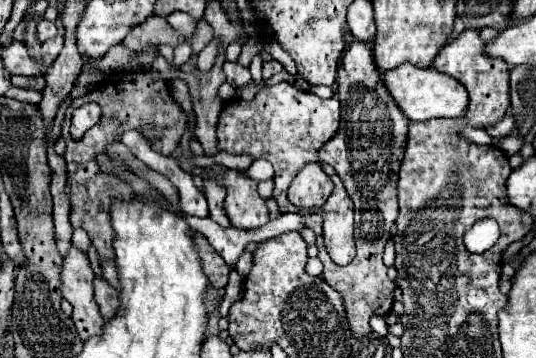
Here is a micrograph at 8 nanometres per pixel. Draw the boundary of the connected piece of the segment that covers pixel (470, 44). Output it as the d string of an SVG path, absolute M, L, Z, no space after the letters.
M466 28L460 32L454 40L450 40L440 54L434 60L434 68L438 72L444 72L458 82L462 82L470 94L470 106L468 106L468 124L486 128L488 124L496 124L504 118L504 114L510 108L510 96L508 96L508 64L500 58L490 58L486 54L486 42L480 38L478 28Z

